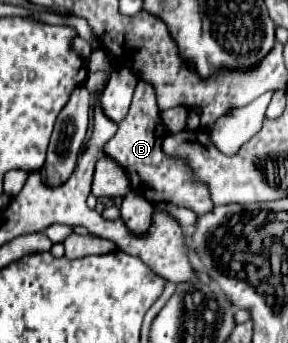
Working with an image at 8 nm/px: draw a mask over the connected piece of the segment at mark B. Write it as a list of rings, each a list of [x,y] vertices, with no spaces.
[[[138,82],[130,104],[130,112],[122,120],[122,124],[118,124],[118,132],[104,144],[104,154],[116,160],[136,182],[144,182],[152,194],[146,198],[152,200],[154,204],[174,202],[178,206],[194,210],[196,214],[204,214],[212,210],[208,188],[204,184],[194,184],[190,176],[190,168],[184,168],[182,160],[170,160],[168,156],[164,156],[162,152],[164,136],[166,136],[166,128],[160,120],[160,112],[154,100],[154,88],[150,88],[150,84]]]

